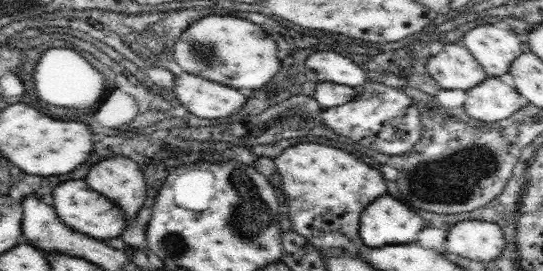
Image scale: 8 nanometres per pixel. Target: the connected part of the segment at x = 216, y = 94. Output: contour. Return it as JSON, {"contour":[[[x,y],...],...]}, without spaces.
{"contour":[[[189,73],[176,76],[173,95],[197,117],[221,119],[243,109],[248,93]]]}

